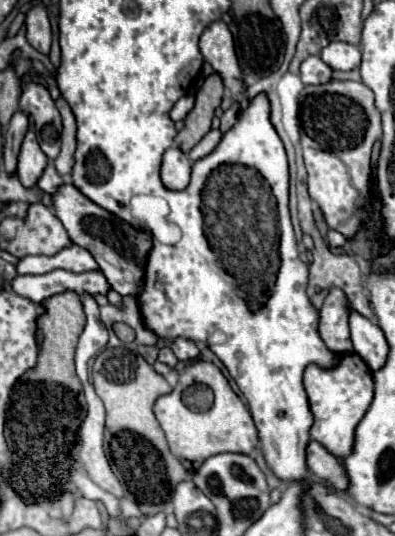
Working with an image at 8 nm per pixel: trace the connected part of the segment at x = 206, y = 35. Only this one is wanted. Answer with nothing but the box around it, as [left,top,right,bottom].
[199,20,243,100]

